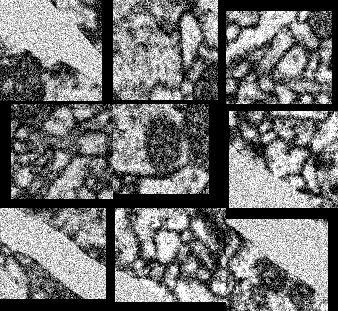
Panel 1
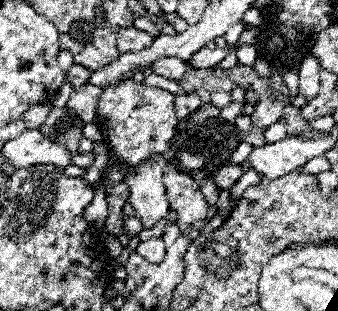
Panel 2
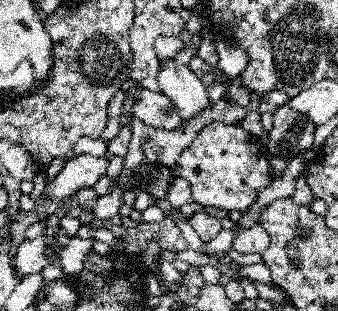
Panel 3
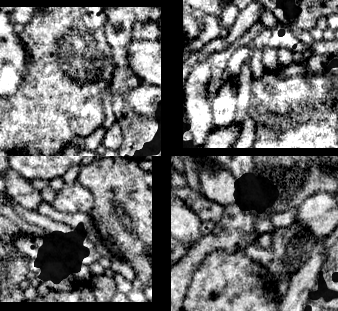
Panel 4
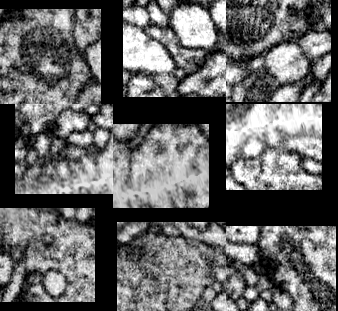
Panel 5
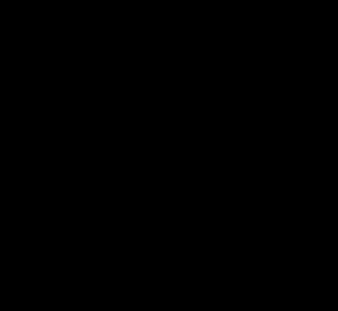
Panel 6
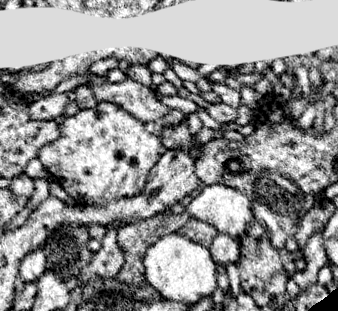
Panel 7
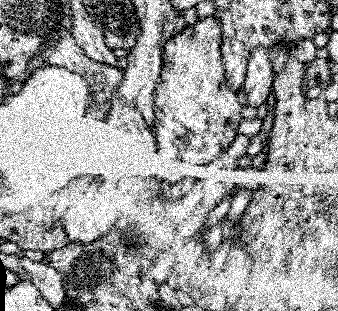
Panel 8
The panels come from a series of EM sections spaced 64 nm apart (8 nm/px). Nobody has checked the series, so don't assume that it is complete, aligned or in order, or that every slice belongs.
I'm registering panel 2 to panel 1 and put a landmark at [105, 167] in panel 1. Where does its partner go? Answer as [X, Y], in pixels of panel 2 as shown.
[159, 40]

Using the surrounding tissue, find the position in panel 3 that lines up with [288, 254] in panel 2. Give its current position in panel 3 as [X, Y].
[37, 90]

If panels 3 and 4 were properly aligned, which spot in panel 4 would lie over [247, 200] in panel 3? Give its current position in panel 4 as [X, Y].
[67, 162]

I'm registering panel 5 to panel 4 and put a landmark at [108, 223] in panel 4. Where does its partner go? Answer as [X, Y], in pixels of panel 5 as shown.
[275, 256]

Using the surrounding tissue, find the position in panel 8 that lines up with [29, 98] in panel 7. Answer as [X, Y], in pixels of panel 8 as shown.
[276, 59]

